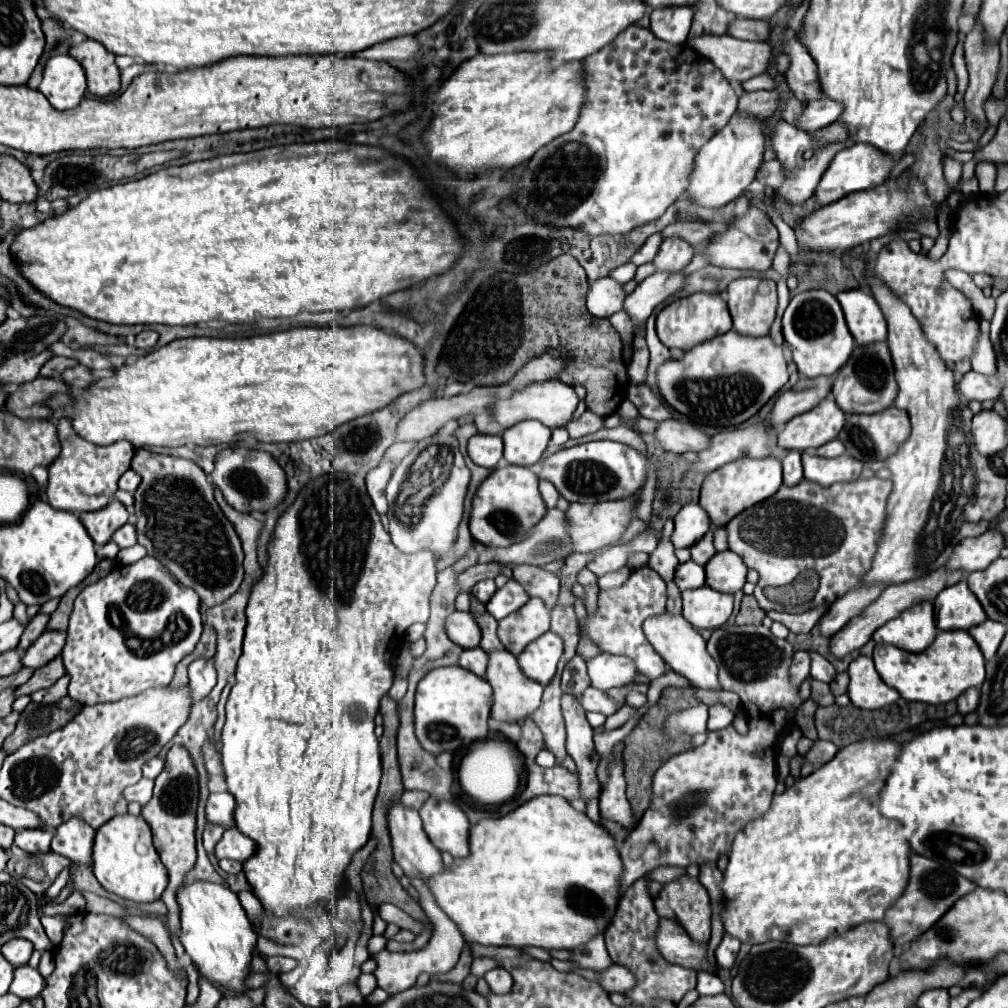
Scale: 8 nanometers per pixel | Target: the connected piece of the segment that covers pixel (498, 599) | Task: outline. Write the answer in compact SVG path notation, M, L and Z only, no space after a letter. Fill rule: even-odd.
M508 580L506 586L502 586L500 590L496 590L496 594L492 596L492 600L486 604L486 610L496 620L502 620L508 614L520 610L528 602L528 598L530 596L526 594L526 590L516 580Z

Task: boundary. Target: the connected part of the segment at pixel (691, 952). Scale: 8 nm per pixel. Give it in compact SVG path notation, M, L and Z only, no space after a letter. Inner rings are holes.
M660 918L656 930L656 948L670 964L712 972L706 962L706 946L696 944L686 934L686 930L672 918Z

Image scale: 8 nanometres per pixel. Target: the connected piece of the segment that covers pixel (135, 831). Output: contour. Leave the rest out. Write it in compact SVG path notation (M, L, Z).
M122 814L98 828L94 838L92 870L108 892L132 902L154 902L168 886L166 866L152 844L150 826L140 816Z

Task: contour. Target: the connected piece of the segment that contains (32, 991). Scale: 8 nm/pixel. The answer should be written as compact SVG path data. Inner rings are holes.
M28 964L14 970L14 980L12 980L10 992L16 994L18 998L22 998L22 1000L36 998L42 992L42 988L44 988L44 978L40 976L38 970L30 968Z

